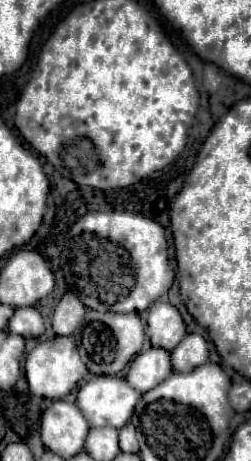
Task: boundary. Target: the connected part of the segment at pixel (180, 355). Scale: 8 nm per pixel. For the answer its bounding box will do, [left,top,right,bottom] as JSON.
[171,334,209,372]

